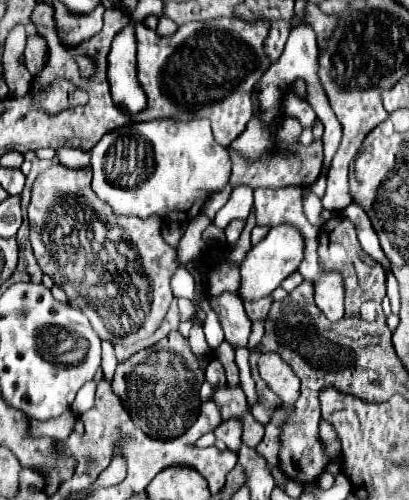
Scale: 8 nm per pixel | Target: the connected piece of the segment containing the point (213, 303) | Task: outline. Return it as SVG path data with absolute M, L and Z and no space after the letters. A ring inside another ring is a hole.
M219 294L219 298L209 298L211 310L217 314L225 340L233 346L247 346L251 336L251 320L243 310L243 302L237 294Z

